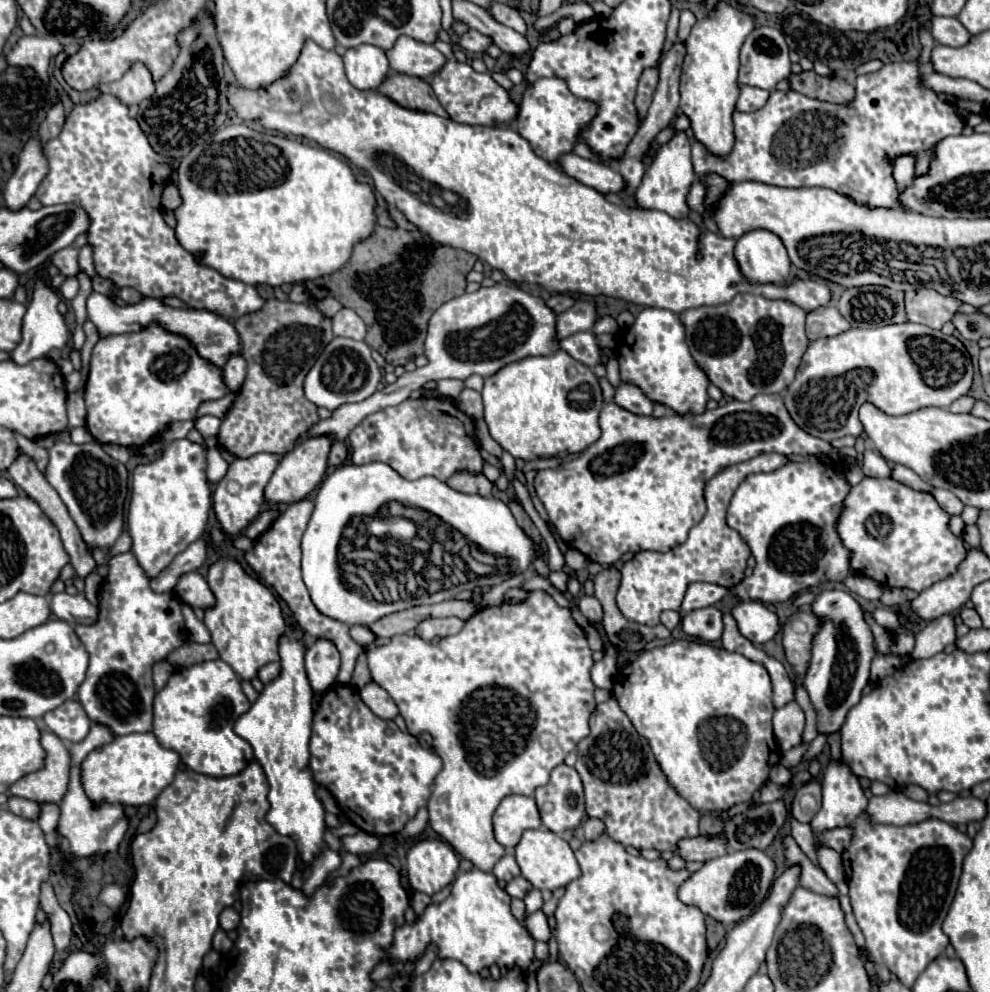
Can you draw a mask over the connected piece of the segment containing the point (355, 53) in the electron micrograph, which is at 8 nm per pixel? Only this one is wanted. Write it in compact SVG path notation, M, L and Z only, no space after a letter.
M360 44L344 54L346 76L358 90L376 90L390 74L386 52L372 44Z

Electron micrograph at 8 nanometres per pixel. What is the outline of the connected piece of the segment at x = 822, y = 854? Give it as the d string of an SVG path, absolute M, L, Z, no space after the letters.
M818 844L818 864L820 864L820 868L824 870L824 874L826 874L834 884L846 880L840 852L836 852L836 850L832 850L832 848L824 846L824 844Z

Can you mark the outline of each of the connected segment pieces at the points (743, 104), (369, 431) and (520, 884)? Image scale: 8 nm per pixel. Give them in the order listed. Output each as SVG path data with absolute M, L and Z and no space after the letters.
M742 86L736 108L738 108L740 112L754 112L754 110L758 110L758 108L762 108L762 106L766 104L768 96L770 96L768 90L752 88L752 86Z
M450 398L404 400L398 406L370 414L350 432L350 446L354 450L354 464L384 462L408 480L422 476L446 480L458 470L470 470L478 474L482 472L484 464L474 442L472 418L460 412Z
M518 876L506 884L506 892L510 898L524 898L528 890L532 890L532 884L528 880L524 880L522 876Z

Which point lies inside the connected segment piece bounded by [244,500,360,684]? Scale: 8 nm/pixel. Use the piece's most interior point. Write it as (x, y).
(276, 557)

